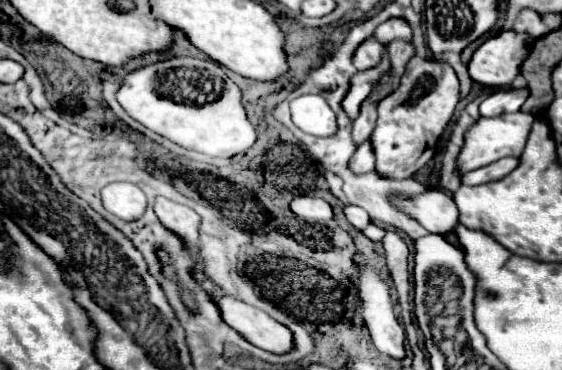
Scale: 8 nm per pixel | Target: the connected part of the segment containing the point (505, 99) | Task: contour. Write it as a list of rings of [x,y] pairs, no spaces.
[[[527,89],[497,91],[479,105],[479,113],[481,117],[499,117],[505,113],[515,113],[525,103],[525,97],[529,97]]]

